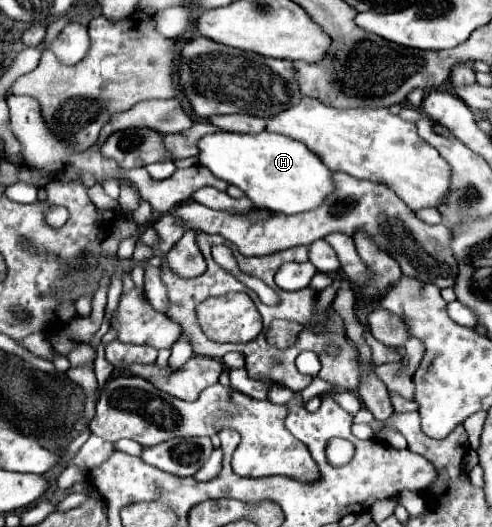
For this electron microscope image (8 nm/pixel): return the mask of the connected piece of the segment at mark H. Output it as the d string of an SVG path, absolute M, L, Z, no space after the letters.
M267 130L259 134L213 132L199 140L199 164L209 168L217 178L239 186L247 198L271 212L299 214L317 208L323 196L331 192L331 170L311 154L301 142Z

